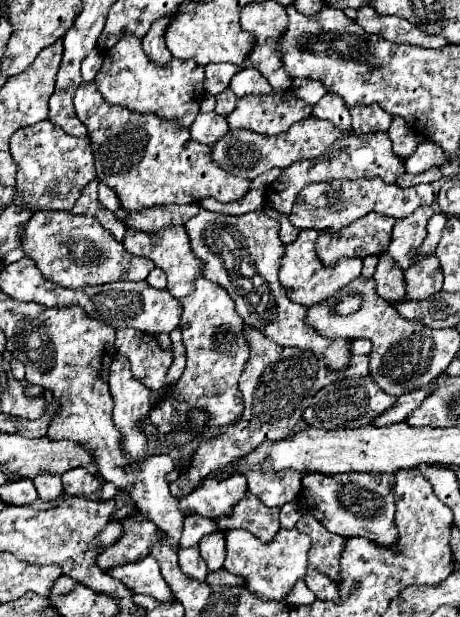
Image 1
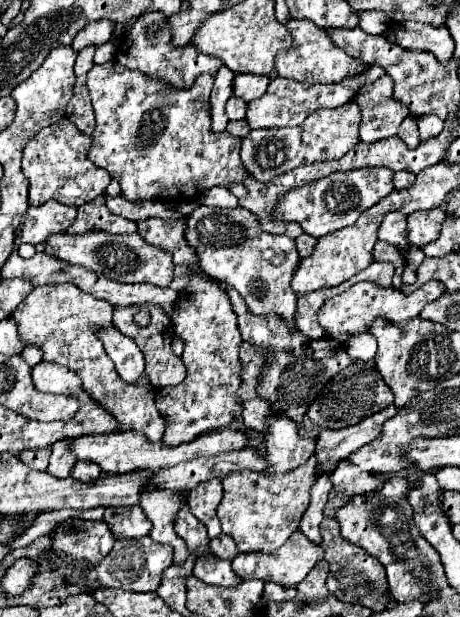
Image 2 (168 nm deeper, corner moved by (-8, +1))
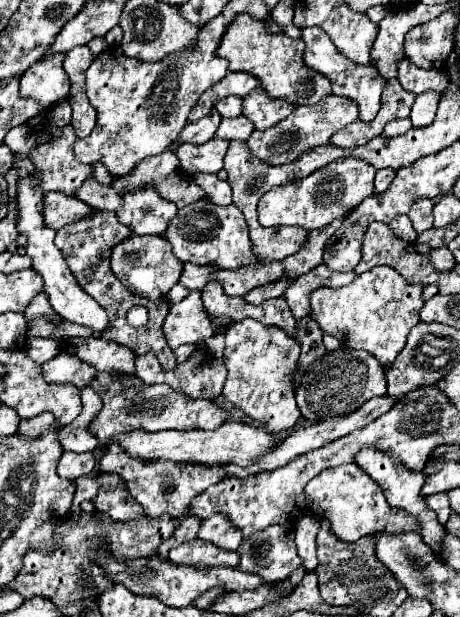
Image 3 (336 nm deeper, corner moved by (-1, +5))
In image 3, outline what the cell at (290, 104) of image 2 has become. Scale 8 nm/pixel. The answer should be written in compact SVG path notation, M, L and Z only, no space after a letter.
M263 86L255 88L243 98L243 116L251 118L257 130L267 130L287 118L297 106L289 100L275 100L263 92Z

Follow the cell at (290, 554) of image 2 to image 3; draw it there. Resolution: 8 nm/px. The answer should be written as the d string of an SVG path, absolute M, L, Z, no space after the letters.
M271 526L257 532L251 540L239 546L239 570L261 576L267 582L279 582L287 578L295 568L303 566L303 560L295 548L295 530L283 526Z

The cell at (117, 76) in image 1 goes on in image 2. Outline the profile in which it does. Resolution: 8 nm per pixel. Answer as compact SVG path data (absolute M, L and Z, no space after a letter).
M152 10L138 16L126 40L118 46L116 60L130 70L140 70L152 78L166 80L174 88L190 88L190 84L194 84L194 80L200 74L216 74L222 66L222 62L216 56L202 56L190 42L184 46L174 46L168 16Z

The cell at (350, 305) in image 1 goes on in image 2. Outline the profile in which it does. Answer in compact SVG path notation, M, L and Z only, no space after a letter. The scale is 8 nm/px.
M436 280L426 282L422 288L418 288L414 294L410 295L404 294L393 285L388 286L388 288L382 288L382 286L374 284L374 282L358 282L352 288L348 288L346 292L342 292L340 296L334 296L334 298L326 300L322 304L320 312L318 312L318 322L322 324L324 332L330 338L346 344L352 336L368 332L372 322L374 322L374 318L384 318L390 324L396 324L396 326L404 328L408 324L408 320L418 318L418 314L422 312L422 308L428 302L434 302L442 294L444 294L444 288Z

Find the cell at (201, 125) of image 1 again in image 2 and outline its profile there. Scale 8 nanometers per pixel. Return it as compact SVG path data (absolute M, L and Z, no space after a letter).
M238 120L238 122L228 122L226 132L230 132L232 136L240 136L240 138L244 138L244 136L248 136L248 134L252 132L252 128L248 126L246 120Z

